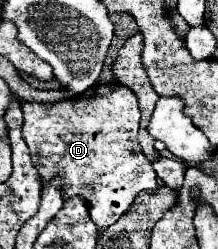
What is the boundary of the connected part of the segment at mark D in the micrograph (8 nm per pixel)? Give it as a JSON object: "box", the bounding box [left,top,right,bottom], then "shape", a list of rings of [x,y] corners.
{"box":[23,83,159,233],"shape":[[[99,83],[87,89],[83,95],[59,103],[23,103],[23,115],[23,139],[31,151],[31,161],[39,171],[39,179],[47,183],[51,177],[63,177],[63,201],[75,195],[83,197],[89,207],[91,221],[95,221],[99,233],[127,213],[139,193],[155,193],[159,187],[157,173],[137,141],[141,109],[131,89],[115,83]]]}

